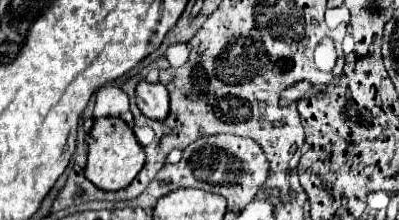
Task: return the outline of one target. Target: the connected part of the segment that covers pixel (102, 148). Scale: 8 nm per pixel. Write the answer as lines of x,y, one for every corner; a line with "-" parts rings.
116,116
94,118
94,126
88,138
88,164
84,168
86,178
94,186
110,192
126,188
134,180
134,176
142,170
144,160
146,156
142,146
138,144
132,128
122,118
116,118

